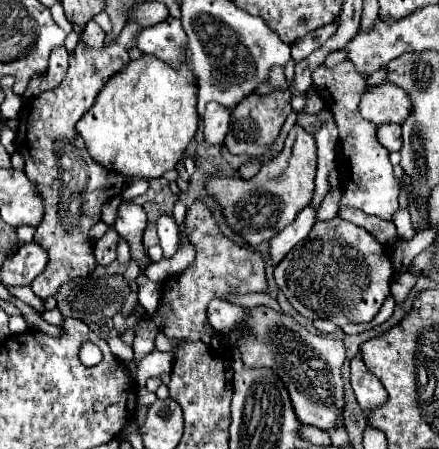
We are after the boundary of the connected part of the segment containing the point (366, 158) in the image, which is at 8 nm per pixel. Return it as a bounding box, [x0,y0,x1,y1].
[313,60,401,220]

